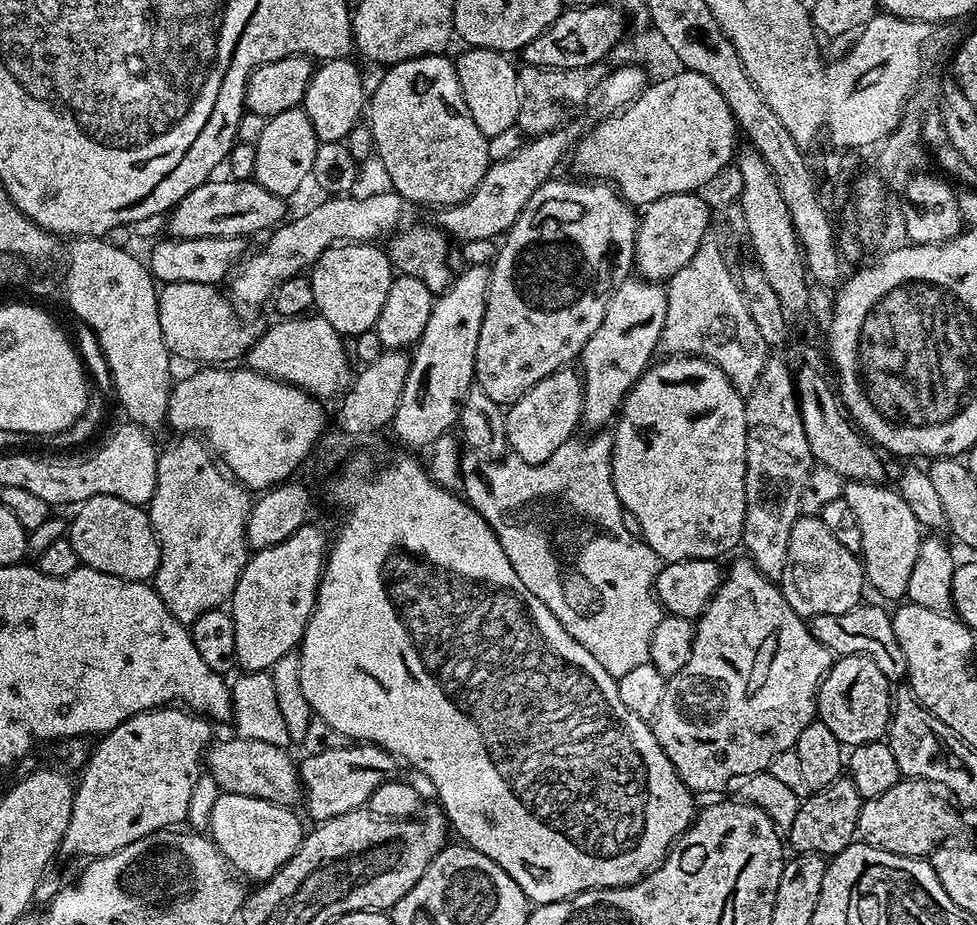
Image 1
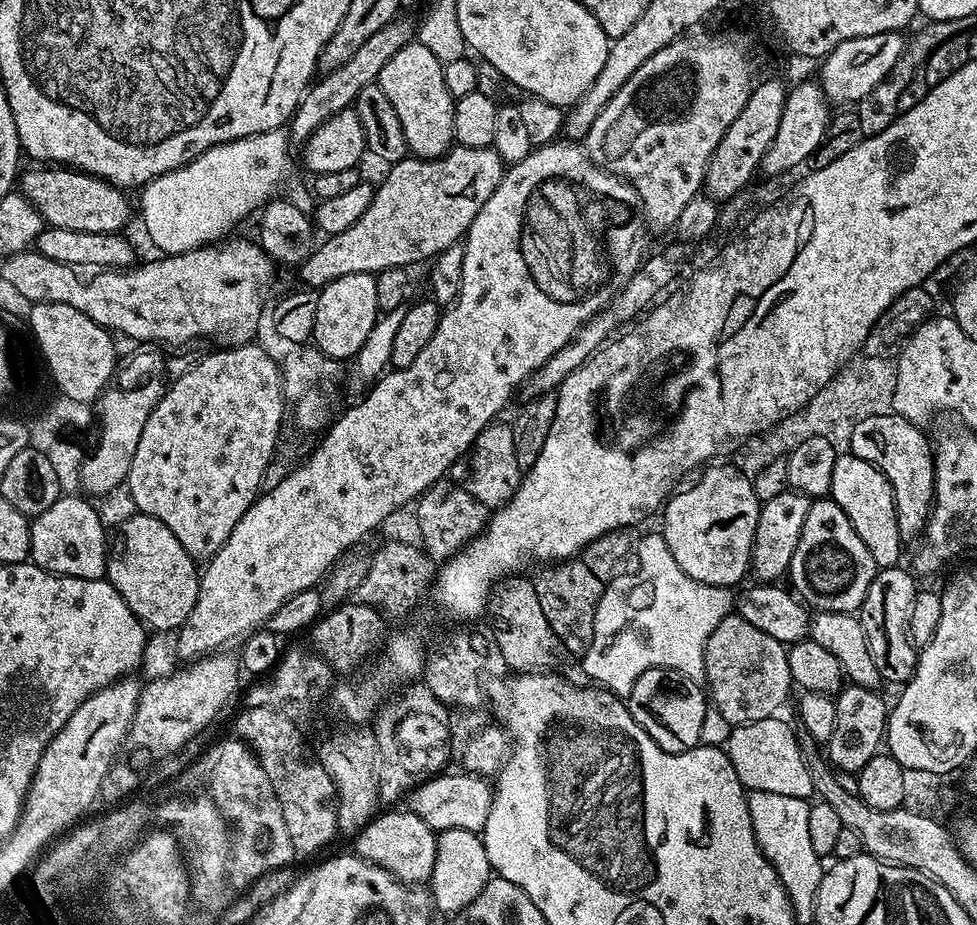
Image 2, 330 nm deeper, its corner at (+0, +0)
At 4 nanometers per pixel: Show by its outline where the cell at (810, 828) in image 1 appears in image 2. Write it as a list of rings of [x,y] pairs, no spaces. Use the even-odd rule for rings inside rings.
[[[848,684],[840,689],[835,697],[837,716],[834,717],[834,734],[830,734],[826,745],[827,759],[833,769],[858,773],[870,758],[874,758],[882,748],[888,726],[889,705],[884,705],[881,693],[875,688],[863,688],[857,684]]]

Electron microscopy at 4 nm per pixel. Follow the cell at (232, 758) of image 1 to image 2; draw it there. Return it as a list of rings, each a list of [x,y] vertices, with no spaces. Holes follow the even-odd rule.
[[[447,772],[433,776],[425,784],[415,785],[407,793],[407,811],[418,814],[418,818],[422,818],[422,822],[426,822],[426,826],[430,826],[437,834],[446,830],[483,833],[486,818],[490,818],[493,785],[485,777],[474,776],[471,772]]]

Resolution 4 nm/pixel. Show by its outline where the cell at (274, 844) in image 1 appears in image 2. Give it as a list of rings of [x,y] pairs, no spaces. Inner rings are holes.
[[[401,810],[401,812],[381,811],[375,820],[368,823],[364,829],[354,837],[355,855],[361,856],[387,870],[392,877],[402,884],[417,886],[427,885],[432,879],[434,870],[434,854],[436,853],[437,833],[433,832],[418,814]]]

